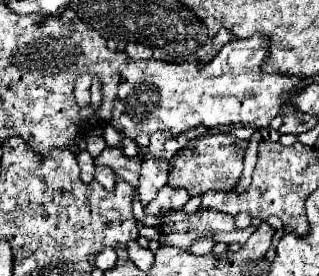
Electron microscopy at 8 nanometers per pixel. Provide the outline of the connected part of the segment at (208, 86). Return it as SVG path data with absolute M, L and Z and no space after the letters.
M255 34L247 40L231 40L207 64L169 64L161 60L127 62L121 66L111 126L127 138L137 138L141 132L153 134L157 130L179 136L195 126L215 128L225 124L249 124L265 128L271 118L281 114L293 88L303 82L283 74L263 74L261 64L265 58L267 42L263 36Z

